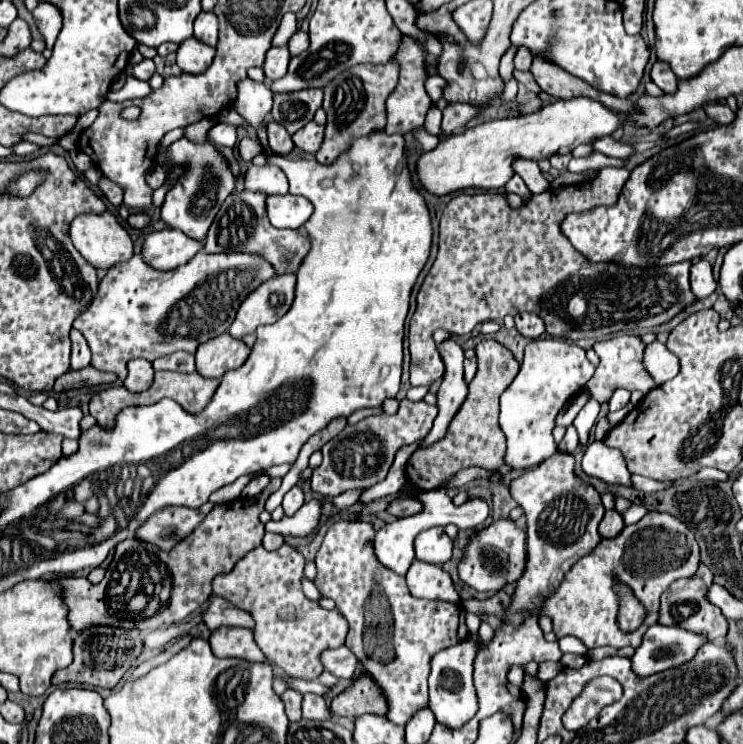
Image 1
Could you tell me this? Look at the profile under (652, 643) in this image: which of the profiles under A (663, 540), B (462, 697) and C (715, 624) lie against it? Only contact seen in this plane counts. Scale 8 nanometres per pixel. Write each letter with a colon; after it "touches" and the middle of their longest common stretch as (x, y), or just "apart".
A: touches (645, 632)
B: apart
C: touches (684, 629)

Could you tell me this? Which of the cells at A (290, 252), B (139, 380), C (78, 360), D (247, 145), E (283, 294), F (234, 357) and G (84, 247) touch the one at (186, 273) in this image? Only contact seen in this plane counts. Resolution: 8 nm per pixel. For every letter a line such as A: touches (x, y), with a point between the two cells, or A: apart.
A: touches (243, 252)
B: touches (134, 358)
C: touches (86, 341)
D: apart
E: touches (245, 297)
F: touches (209, 340)
G: touches (120, 262)

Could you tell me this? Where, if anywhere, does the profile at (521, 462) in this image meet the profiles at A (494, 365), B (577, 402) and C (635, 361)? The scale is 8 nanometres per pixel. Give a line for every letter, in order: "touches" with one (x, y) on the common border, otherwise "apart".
A: touches (499, 413)
B: touches (565, 403)
C: touches (591, 376)

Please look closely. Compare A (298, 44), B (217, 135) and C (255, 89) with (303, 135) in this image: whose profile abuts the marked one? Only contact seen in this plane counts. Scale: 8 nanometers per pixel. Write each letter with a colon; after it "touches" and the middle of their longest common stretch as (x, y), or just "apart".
A: apart
B: apart
C: apart

